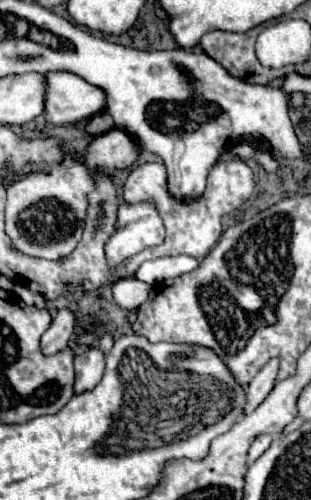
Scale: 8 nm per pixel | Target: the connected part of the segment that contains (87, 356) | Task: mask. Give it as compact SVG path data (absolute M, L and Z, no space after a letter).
M88 348L86 352L78 354L74 360L76 368L76 382L74 392L90 392L98 386L102 374L104 374L104 354L98 348Z

